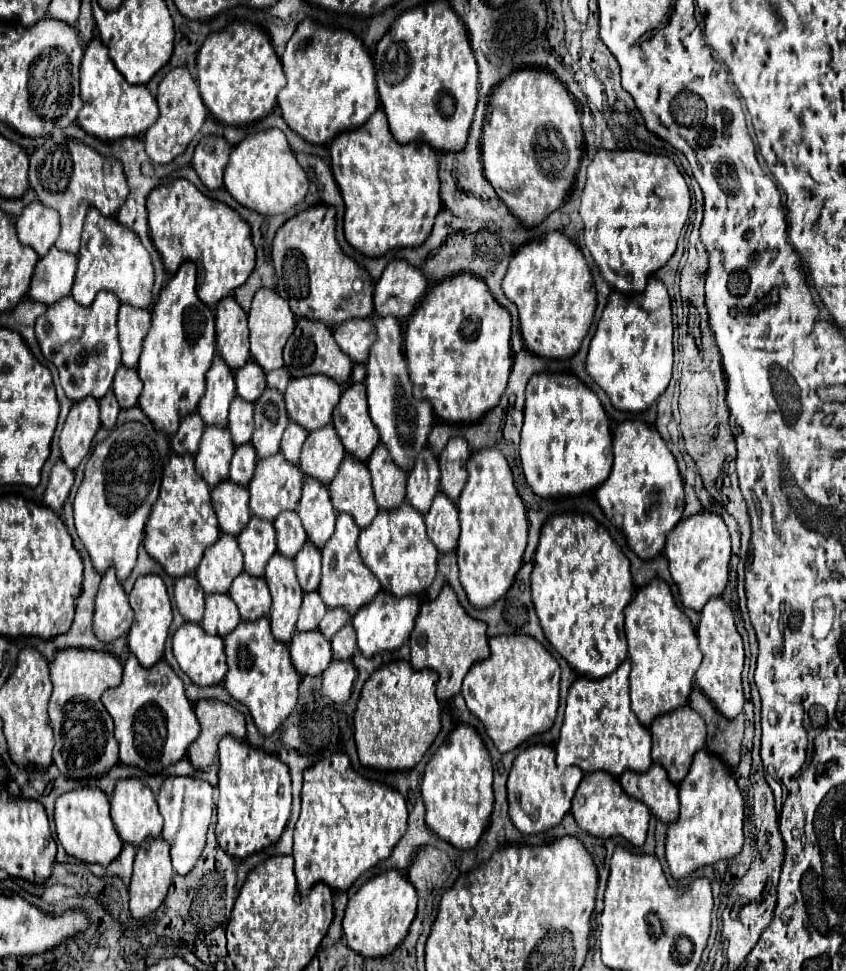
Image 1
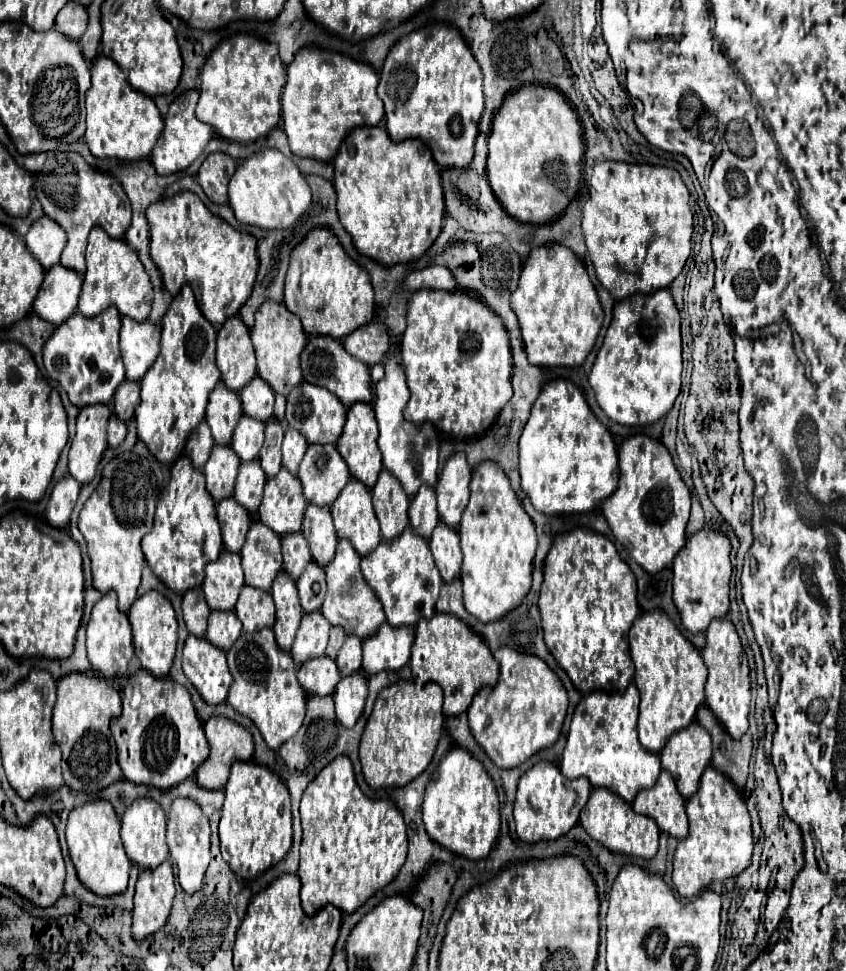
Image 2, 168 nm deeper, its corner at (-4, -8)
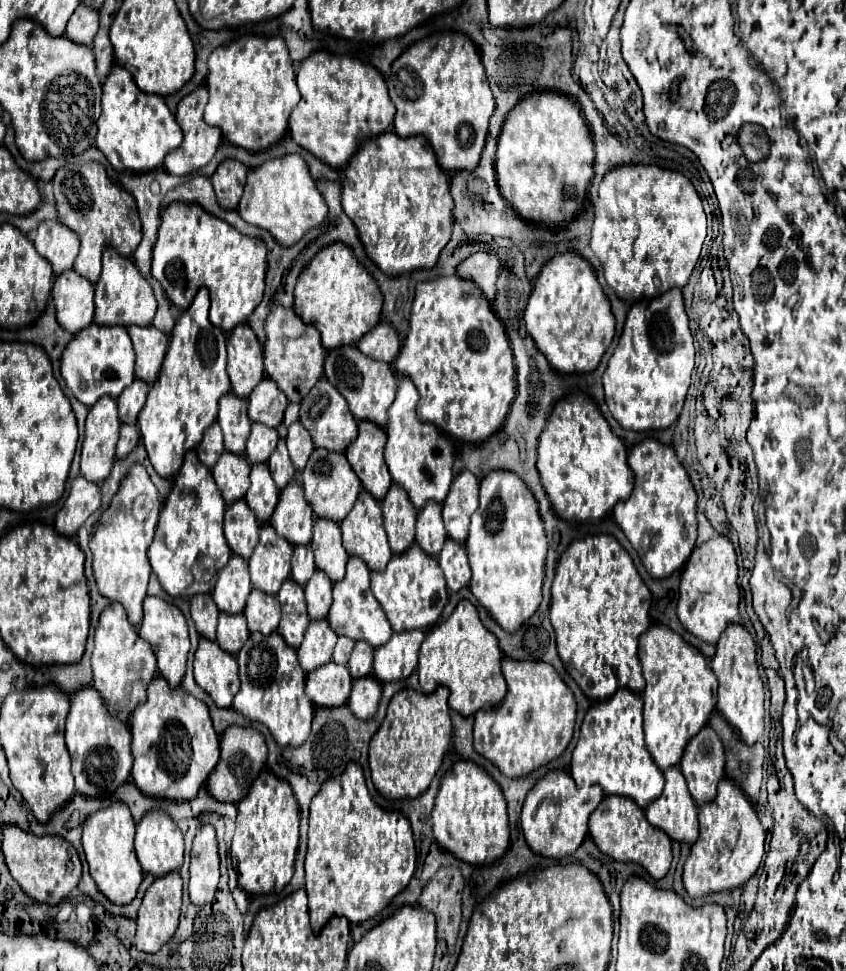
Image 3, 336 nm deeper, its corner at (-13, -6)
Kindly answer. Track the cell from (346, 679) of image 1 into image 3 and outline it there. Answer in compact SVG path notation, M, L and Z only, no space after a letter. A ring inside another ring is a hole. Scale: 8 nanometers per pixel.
M368 675L368 677L354 681L348 707L356 717L372 719L378 711L380 699L382 699L382 685L380 681L376 681L376 677Z

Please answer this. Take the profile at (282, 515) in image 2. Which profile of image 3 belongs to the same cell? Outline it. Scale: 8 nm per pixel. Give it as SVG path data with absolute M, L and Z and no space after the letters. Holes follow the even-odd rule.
M292 481L284 491L280 491L280 499L270 525L288 543L306 545L312 539L312 523L312 509L306 505L300 483Z

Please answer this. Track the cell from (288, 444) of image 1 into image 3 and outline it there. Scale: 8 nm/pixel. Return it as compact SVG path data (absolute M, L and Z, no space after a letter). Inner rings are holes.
M296 421L296 423L292 423L288 427L286 445L288 445L288 451L290 451L294 467L298 471L302 471L306 461L308 461L308 457L310 457L310 453L314 451L314 443L312 443L310 433L304 429L304 425L300 421Z

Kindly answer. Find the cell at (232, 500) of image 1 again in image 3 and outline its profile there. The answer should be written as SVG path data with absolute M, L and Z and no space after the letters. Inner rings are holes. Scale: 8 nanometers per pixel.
M244 499L232 503L224 517L224 535L234 555L248 559L258 543L258 519Z

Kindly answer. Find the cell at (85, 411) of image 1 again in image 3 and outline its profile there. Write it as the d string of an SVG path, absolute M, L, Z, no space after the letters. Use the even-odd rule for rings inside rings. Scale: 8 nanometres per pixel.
M104 395L90 407L82 443L82 475L92 483L102 483L114 465L114 449L118 441L118 409L116 399Z

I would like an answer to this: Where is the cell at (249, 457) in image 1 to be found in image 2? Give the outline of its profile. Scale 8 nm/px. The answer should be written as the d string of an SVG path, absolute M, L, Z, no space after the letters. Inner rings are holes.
M259 459L241 463L233 497L239 499L239 503L253 513L253 511L259 507L265 481L267 481L267 475L265 475L265 471L261 469Z

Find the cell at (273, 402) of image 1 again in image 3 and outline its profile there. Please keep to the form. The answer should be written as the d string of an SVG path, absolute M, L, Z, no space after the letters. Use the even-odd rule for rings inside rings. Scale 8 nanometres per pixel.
M280 439L276 451L270 455L268 469L270 469L272 479L274 479L278 489L284 489L288 483L292 483L292 479L296 479L296 469L294 469L294 465L290 461L290 455L288 455L284 439Z

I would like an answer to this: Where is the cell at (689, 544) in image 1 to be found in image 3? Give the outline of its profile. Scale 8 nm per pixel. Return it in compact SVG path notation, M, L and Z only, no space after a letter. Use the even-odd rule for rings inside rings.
M716 535L710 541L696 547L684 565L680 579L678 619L686 631L706 643L716 643L720 633L730 623L740 623L740 587L738 587L738 565L736 551L728 537Z

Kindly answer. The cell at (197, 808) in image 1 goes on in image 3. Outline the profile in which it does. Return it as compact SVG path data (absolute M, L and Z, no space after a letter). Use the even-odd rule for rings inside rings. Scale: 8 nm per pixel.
M202 825L202 829L194 837L192 859L190 859L190 901L194 905L206 905L212 901L216 893L216 885L220 879L220 857L218 843L212 825Z

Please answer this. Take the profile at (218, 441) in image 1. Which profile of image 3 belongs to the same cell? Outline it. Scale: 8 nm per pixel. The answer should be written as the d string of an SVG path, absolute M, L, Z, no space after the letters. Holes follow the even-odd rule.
M224 451L218 459L218 463L212 467L212 477L226 501L226 505L230 505L232 501L238 501L246 495L250 479L250 463L246 461L246 457L240 455L232 455L230 451Z

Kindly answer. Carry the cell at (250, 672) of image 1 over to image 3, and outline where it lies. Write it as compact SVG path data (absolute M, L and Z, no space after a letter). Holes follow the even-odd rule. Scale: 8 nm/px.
M278 631L270 635L252 633L246 645L236 655L236 661L242 685L232 701L232 709L248 717L250 721L264 723L280 745L300 747L308 739L314 705L304 695L306 675L298 665L296 649L290 647Z

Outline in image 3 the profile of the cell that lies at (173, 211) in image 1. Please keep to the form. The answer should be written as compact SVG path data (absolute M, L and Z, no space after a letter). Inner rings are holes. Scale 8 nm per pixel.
M170 203L160 217L152 275L178 309L180 285L206 285L210 291L210 323L222 331L232 331L236 325L246 323L260 303L266 275L266 245L260 239L242 235L196 203Z

